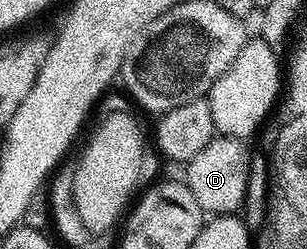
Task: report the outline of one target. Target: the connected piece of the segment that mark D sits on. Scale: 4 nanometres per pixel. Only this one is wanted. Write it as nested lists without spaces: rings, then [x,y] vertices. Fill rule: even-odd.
[[[214,136],[207,148],[184,167],[183,181],[206,215],[237,214],[244,204],[249,190],[249,150],[245,145],[240,138]]]

